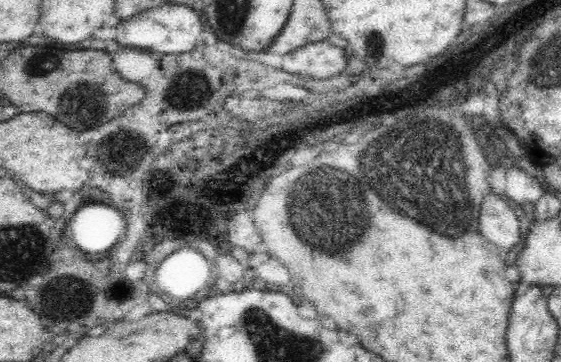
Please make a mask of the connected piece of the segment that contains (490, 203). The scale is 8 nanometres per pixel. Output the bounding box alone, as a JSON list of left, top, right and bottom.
[480,191,520,252]

